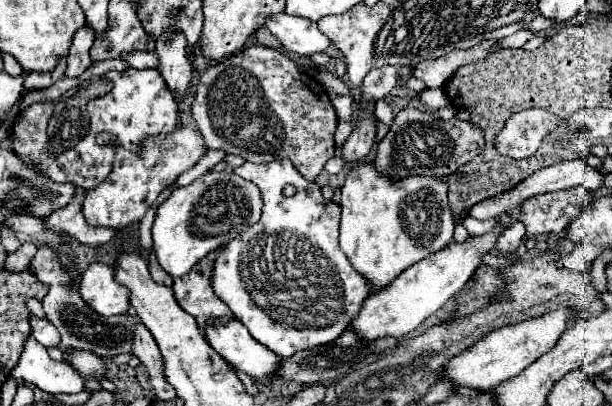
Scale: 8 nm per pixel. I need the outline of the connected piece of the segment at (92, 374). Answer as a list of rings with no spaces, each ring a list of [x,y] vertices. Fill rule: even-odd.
[[[73,350],[71,356],[65,354],[65,360],[71,362],[71,366],[77,368],[77,372],[85,378],[85,388],[87,390],[101,390],[97,378],[105,376],[105,360],[91,354],[91,352],[79,352]]]

